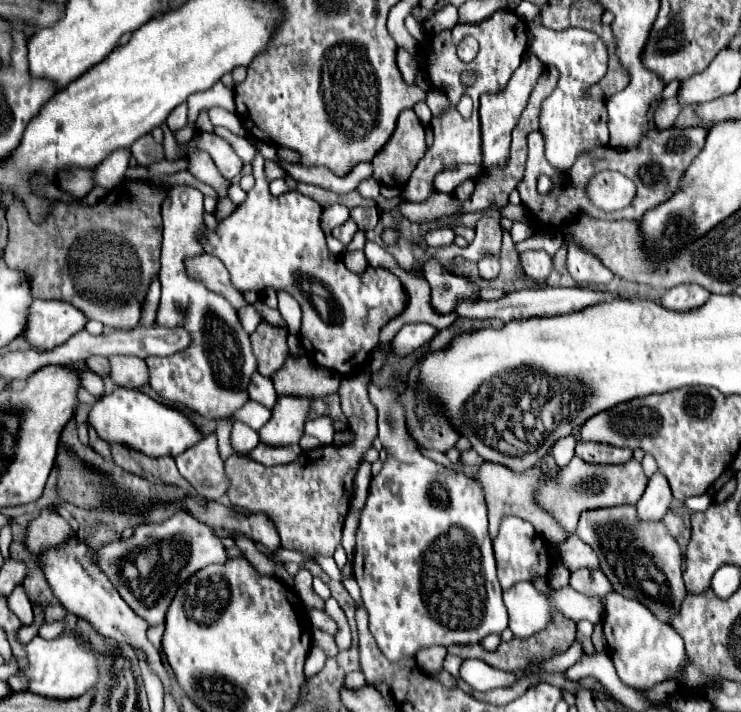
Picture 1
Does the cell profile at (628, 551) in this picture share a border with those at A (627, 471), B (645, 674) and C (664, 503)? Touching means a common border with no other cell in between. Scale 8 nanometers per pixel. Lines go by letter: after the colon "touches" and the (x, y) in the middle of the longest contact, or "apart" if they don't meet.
A: touches (599, 508)
B: touches (641, 603)
C: touches (644, 519)

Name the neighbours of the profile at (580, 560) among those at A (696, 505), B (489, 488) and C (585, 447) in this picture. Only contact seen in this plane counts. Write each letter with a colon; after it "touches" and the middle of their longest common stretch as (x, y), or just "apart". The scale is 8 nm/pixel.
A: apart
B: touches (560, 541)
C: apart

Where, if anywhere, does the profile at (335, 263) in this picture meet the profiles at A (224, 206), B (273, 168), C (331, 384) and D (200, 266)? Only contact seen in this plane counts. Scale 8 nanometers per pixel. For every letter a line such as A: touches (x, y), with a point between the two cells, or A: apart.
A: touches (229, 214)
B: touches (264, 172)
C: touches (321, 366)
D: touches (227, 270)

